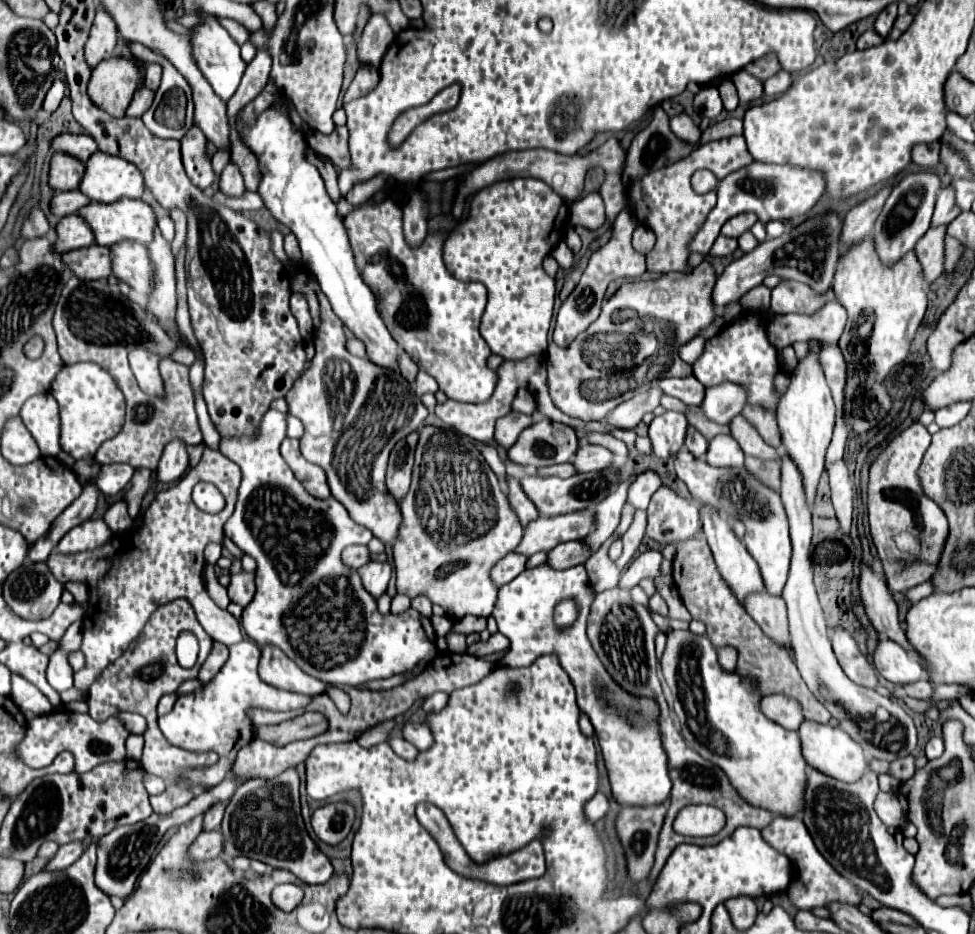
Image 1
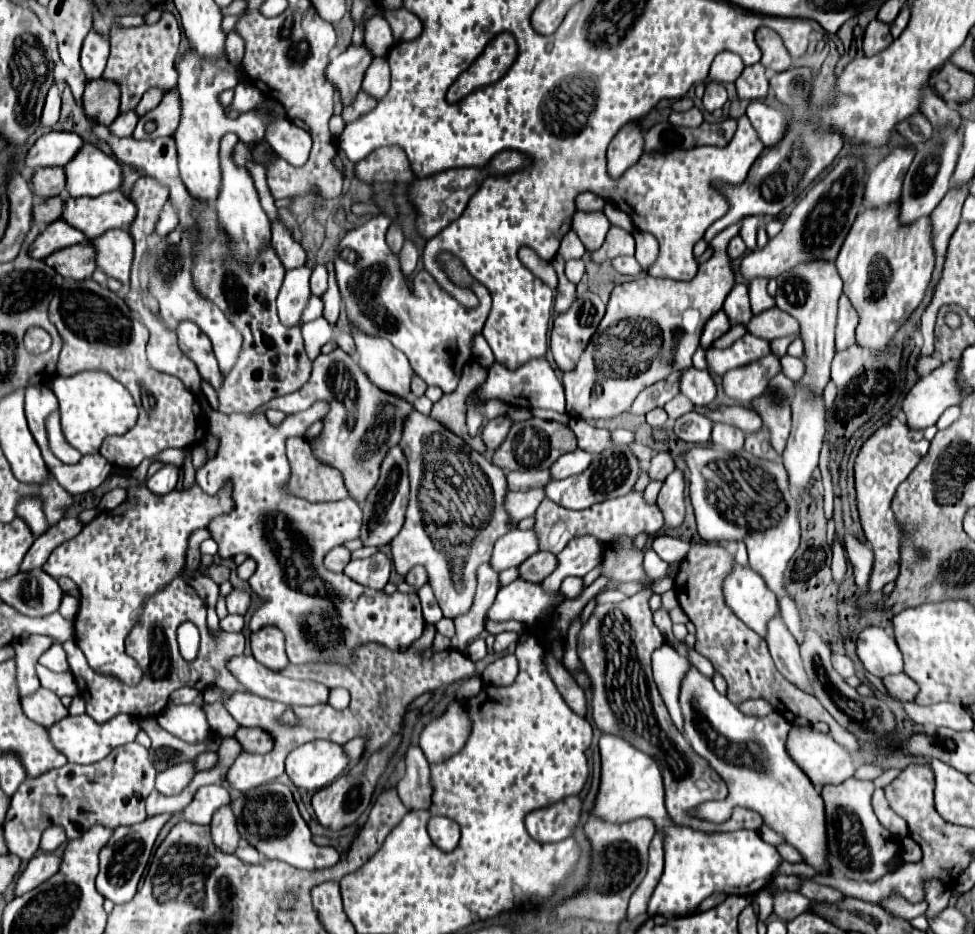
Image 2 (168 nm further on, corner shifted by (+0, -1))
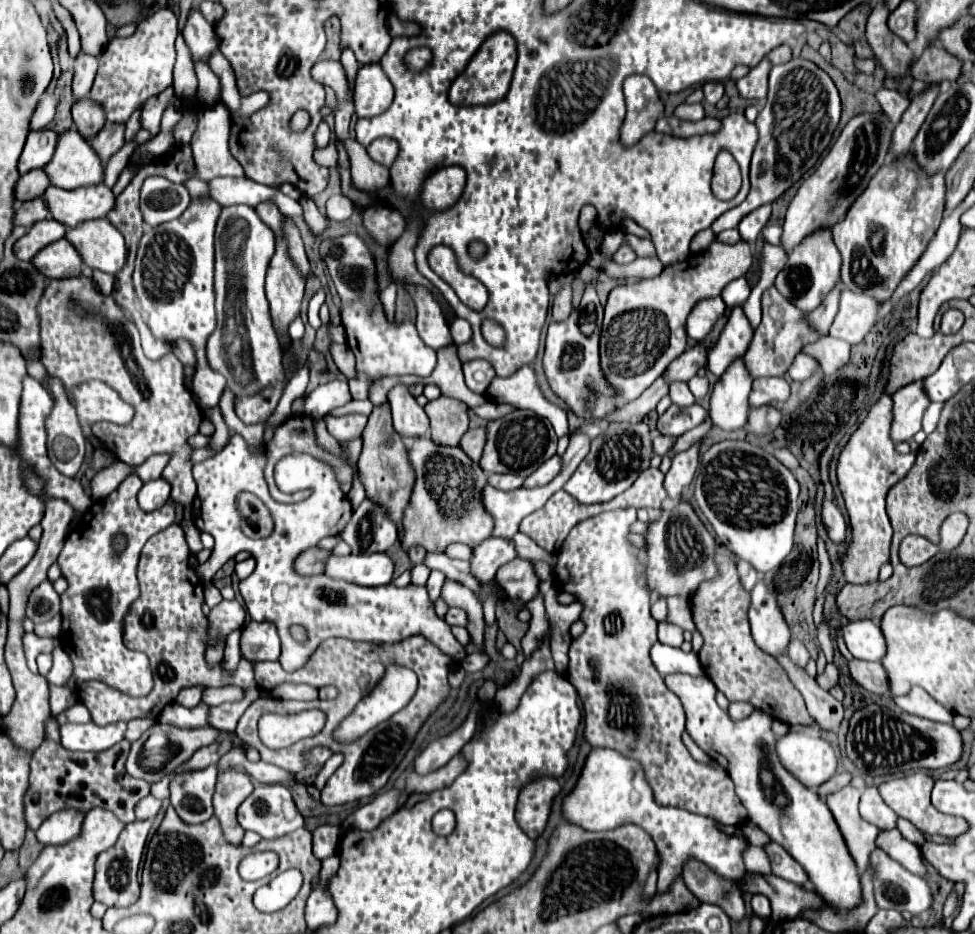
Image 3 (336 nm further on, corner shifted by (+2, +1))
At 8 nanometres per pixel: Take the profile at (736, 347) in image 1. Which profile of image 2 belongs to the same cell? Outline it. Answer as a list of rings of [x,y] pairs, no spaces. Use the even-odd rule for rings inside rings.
[[[746,333],[726,349],[710,347],[706,353],[706,361],[708,361],[708,371],[712,375],[722,377],[726,371],[756,363],[766,355],[770,355],[770,343],[766,339],[754,337],[752,333]]]

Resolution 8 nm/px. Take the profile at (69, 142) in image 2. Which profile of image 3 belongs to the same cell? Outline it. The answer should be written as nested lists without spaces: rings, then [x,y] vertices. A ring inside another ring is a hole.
[[[48,129],[30,131],[18,161],[18,173],[24,175],[32,169],[42,169],[44,165],[48,165],[48,161],[54,155],[56,141],[58,141],[58,133],[54,131],[48,131]]]

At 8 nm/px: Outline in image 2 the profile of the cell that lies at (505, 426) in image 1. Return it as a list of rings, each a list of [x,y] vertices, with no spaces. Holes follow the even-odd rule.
[[[500,415],[492,421],[488,421],[482,429],[482,437],[484,437],[484,443],[488,447],[490,453],[494,453],[498,449],[498,445],[502,445],[502,441],[506,439],[506,433],[510,431],[510,425],[514,421],[508,417],[508,415]]]

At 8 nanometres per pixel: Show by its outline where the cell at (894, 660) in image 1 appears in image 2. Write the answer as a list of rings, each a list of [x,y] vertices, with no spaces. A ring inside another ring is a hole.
[[[866,627],[856,643],[856,653],[866,671],[884,679],[888,675],[904,673],[902,651],[896,641],[880,627]]]

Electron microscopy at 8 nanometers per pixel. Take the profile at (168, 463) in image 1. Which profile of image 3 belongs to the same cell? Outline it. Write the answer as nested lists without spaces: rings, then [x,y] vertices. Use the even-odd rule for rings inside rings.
[[[160,477],[154,481],[144,483],[142,491],[138,491],[138,505],[142,511],[154,511],[170,501],[170,485]]]

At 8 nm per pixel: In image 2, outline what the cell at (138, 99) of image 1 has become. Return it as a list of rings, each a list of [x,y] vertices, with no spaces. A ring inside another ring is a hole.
[[[130,111],[130,113],[120,113],[114,123],[110,125],[110,131],[118,137],[128,137],[134,131],[134,125],[138,123],[138,113]]]

